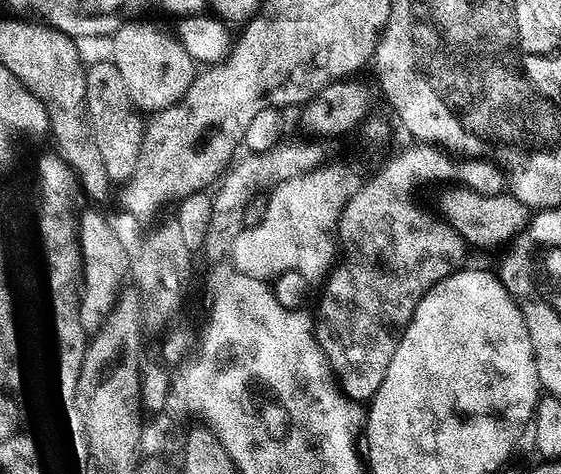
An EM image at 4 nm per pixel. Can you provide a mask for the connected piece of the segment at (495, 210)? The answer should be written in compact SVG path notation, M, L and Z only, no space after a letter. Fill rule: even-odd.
M462 183L452 184L444 189L447 190L439 197L438 216L451 225L453 231L457 231L471 247L475 245L506 246L514 241L515 236L527 226L533 216L532 210L528 209L525 203L521 203L521 199L517 199L510 191L485 195L473 191Z

